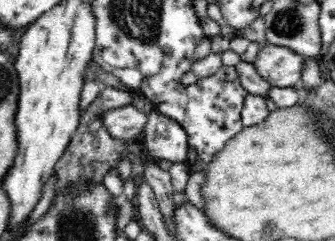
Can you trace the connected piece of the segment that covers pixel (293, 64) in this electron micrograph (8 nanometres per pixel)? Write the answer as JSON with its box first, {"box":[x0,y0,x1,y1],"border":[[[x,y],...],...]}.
{"box":[251,43,303,87],"border":[[[265,43],[251,63],[271,87],[293,87],[300,83],[303,56],[287,47]]]}

